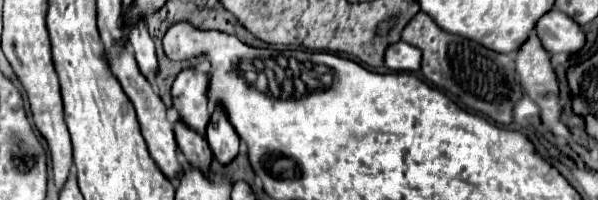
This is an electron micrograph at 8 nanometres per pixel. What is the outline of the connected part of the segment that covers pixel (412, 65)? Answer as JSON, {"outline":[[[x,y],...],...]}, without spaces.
{"outline":[[[403,41],[393,43],[385,49],[383,65],[387,69],[393,69],[393,71],[419,71],[419,63],[421,63],[419,49],[407,45]]]}

